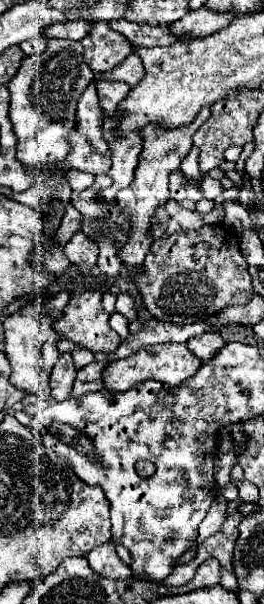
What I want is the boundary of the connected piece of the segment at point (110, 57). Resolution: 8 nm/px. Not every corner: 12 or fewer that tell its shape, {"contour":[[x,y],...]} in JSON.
{"contour":[[108,21],[92,23],[82,45],[92,71],[110,71],[132,53]]}

